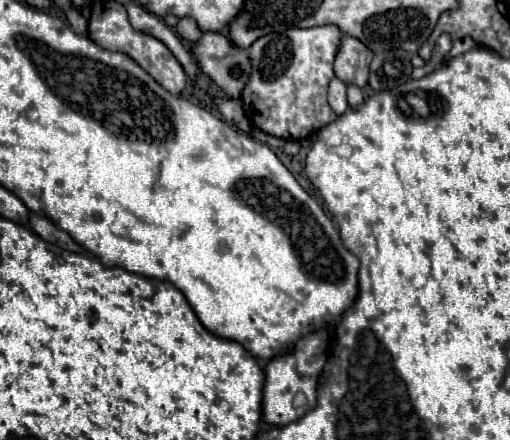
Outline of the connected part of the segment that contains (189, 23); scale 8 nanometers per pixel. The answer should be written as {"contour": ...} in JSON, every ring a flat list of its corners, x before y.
{"contour":[[181,17,177,23,177,31,181,37,185,37,187,41,195,41,195,37,199,37,199,27,191,17]]}

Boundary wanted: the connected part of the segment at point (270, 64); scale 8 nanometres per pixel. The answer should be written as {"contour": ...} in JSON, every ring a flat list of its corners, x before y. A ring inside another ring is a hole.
{"contour":[[323,25,271,33,251,45,251,71,241,101,253,127,285,141,303,141,337,117,327,103,327,85,335,77,333,61,339,37,335,25]]}

